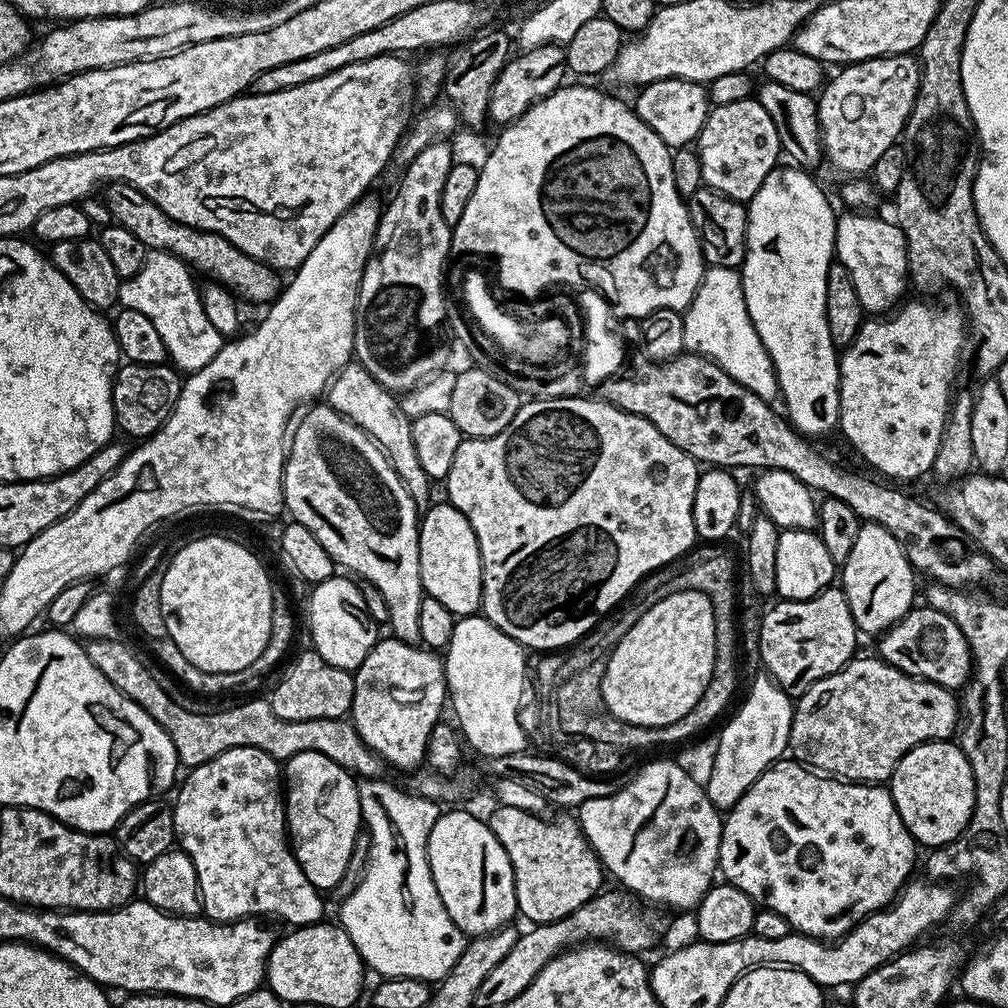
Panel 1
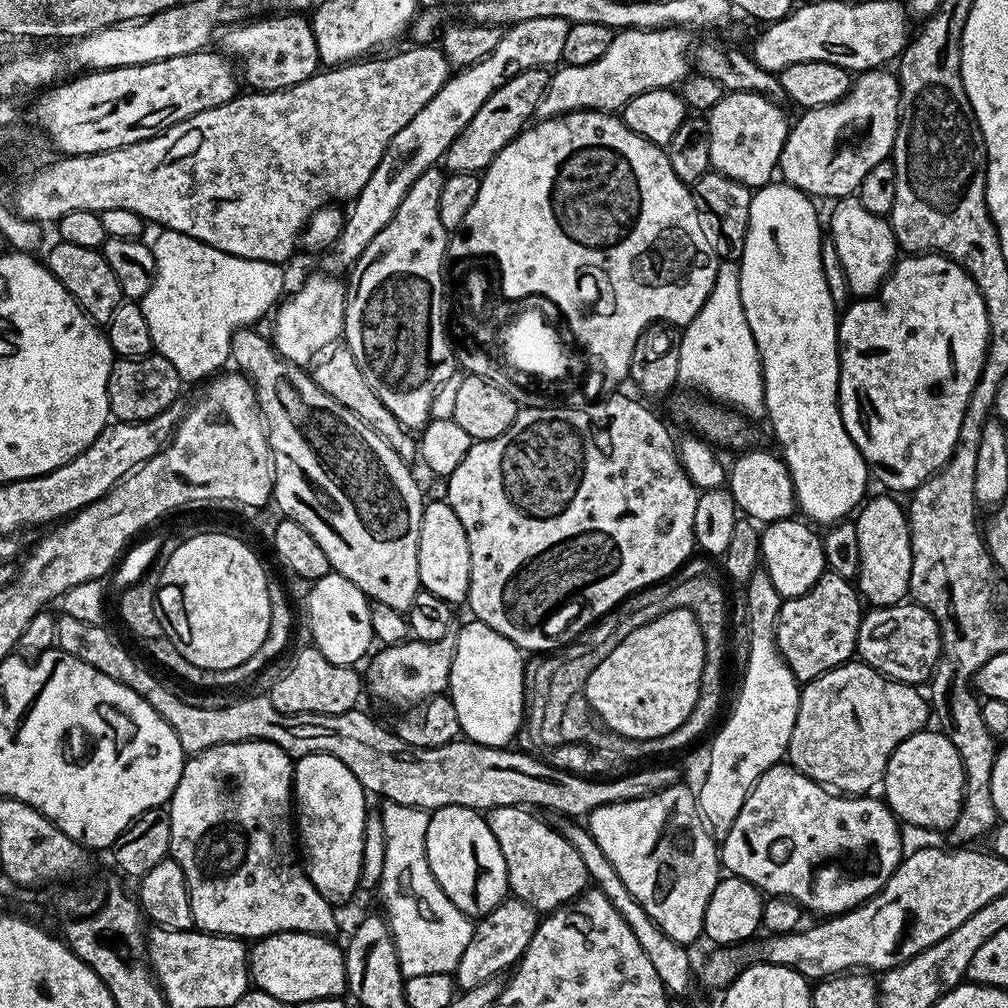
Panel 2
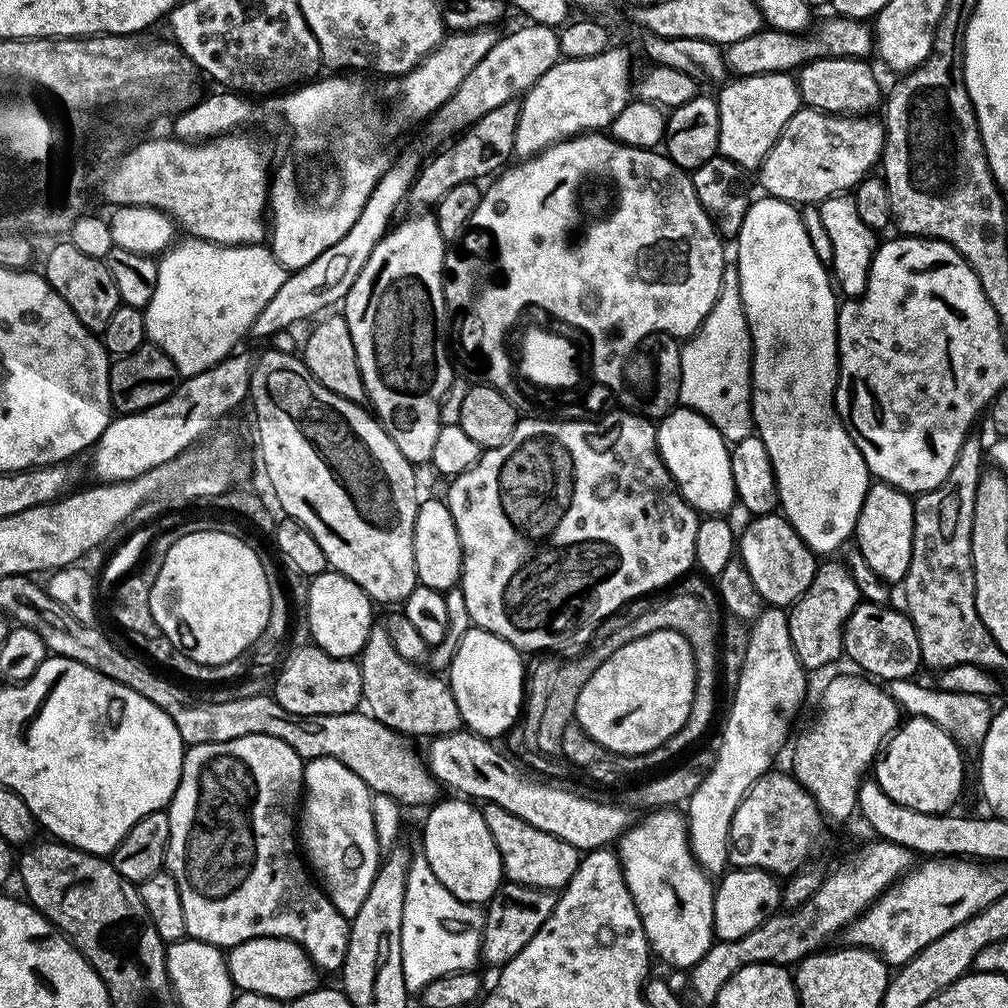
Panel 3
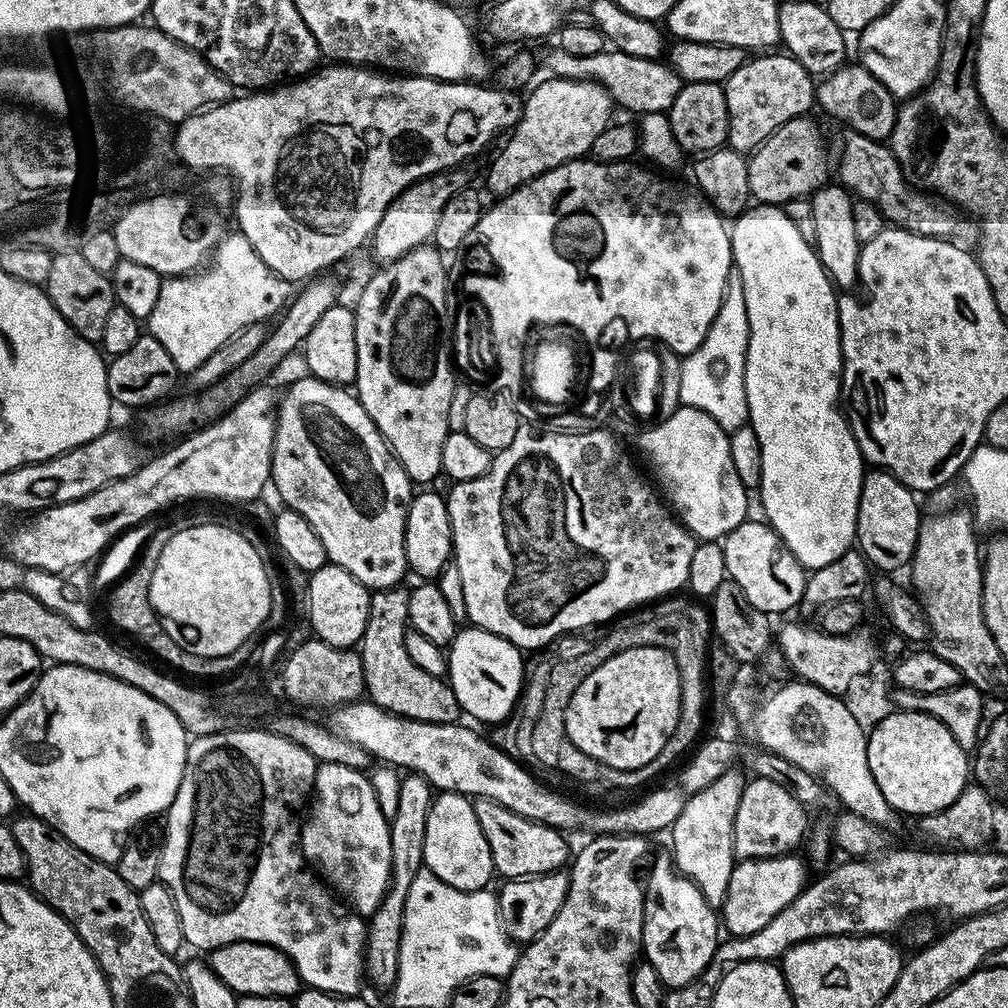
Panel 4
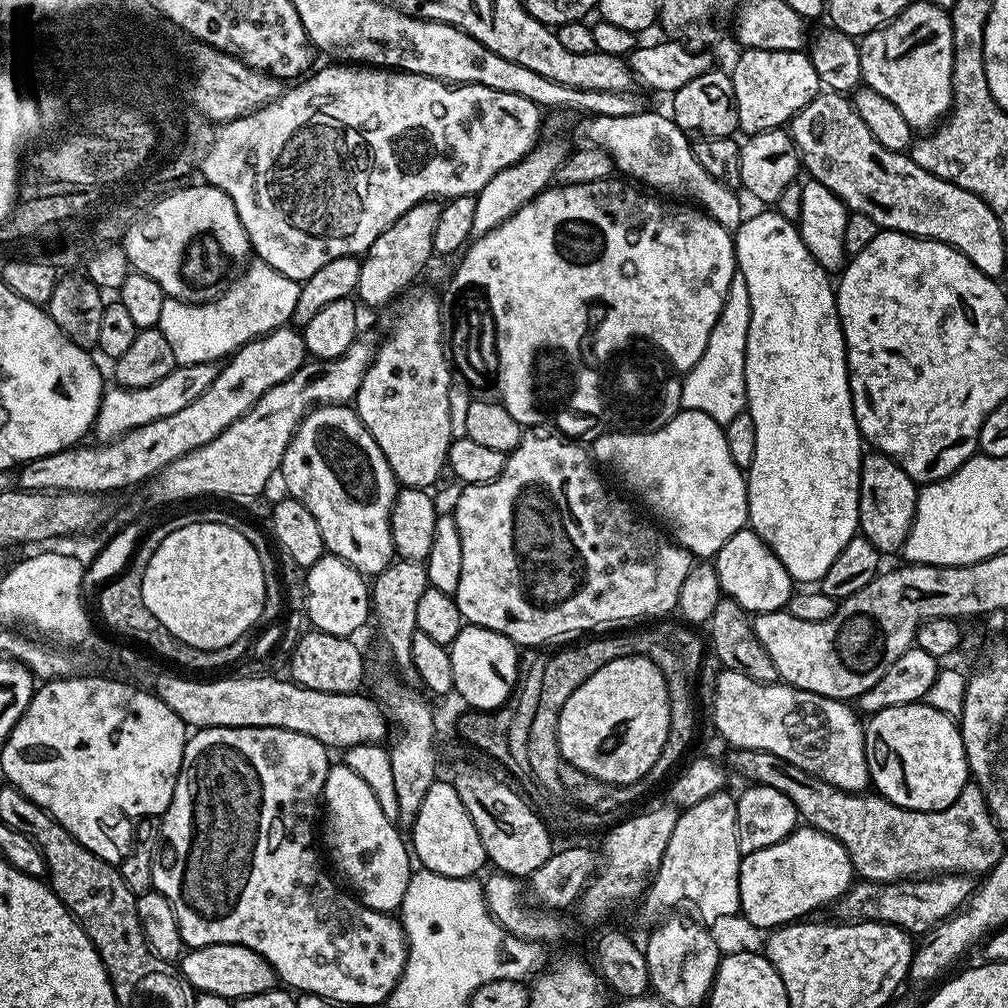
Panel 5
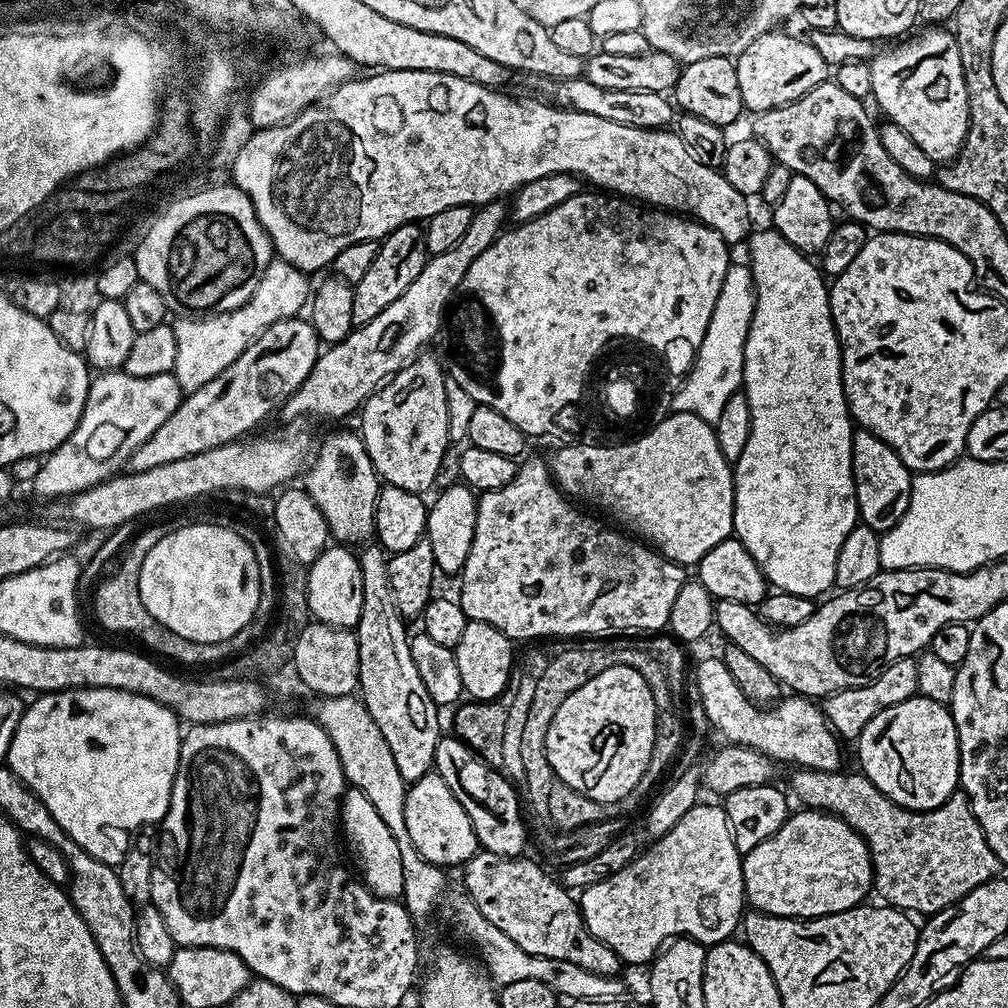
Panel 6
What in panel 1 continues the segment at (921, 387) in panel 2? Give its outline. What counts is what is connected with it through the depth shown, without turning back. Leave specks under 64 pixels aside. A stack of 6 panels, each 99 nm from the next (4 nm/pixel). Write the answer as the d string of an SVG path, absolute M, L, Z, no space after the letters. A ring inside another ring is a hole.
M910 300L901 303L891 314L865 319L860 333L839 357L839 431L844 431L845 438L870 467L877 468L881 477L892 482L916 480L923 472L932 472L932 463L942 442L942 430L948 421L954 377L960 367L960 354L964 351L966 339L966 317L955 303L932 305Z

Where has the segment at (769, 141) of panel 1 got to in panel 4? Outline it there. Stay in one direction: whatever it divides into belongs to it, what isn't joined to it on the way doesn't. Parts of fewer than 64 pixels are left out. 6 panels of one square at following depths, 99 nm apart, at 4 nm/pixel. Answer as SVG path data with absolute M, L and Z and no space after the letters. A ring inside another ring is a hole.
M756 54L724 81L726 110L728 111L727 147L736 152L755 152L778 126L790 122L795 116L811 113L814 108L814 78L799 62L787 54Z

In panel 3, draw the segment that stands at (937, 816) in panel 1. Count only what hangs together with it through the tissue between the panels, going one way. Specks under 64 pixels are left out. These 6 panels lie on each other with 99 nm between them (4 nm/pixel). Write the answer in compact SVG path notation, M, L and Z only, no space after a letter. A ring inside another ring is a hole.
M921 716L905 719L876 757L874 779L894 802L910 810L947 813L964 784L964 760L960 750L961 745L951 734L934 722Z

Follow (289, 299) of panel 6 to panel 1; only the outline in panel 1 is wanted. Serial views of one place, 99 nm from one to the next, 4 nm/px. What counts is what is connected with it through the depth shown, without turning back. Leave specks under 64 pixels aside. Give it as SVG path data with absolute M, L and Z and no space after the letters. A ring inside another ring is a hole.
M149 251L142 270L120 286L119 303L130 310L138 310L138 314L146 314L146 318L154 322L158 334L166 342L171 363L184 374L206 366L222 346L222 337L210 326L206 310L202 310L200 288L195 278L193 269L174 254Z

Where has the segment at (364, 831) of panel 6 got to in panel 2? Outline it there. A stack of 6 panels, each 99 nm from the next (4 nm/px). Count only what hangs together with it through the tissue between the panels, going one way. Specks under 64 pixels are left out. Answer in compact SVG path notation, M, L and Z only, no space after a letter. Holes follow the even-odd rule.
M310 754L295 761L292 773L294 785L294 828L298 833L298 844L302 849L302 867L310 882L326 898L328 903L339 906L343 900L357 895L362 872L362 838L364 837L364 819L369 809L364 808L366 793L364 787L350 774L350 770L338 758L330 754Z

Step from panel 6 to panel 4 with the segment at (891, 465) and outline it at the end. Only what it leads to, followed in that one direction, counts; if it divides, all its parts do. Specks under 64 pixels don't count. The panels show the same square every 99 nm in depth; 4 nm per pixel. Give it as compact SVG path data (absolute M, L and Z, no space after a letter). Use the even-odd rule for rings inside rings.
M868 470L864 473L856 539L859 551L864 553L869 565L884 574L896 574L900 567L911 565L912 555L918 542L918 530L922 519L917 493L908 488L892 472Z

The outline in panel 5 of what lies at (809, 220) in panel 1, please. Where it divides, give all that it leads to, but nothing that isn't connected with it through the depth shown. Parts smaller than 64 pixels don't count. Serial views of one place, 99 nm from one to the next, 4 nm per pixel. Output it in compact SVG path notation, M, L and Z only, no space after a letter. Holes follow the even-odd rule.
M760 210L757 216L743 221L735 229L734 243L736 245L736 267L746 278L746 290L750 290L750 330L746 338L746 390L748 391L748 411L754 418L754 458L746 469L746 483L748 485L748 524L768 543L770 550L786 566L793 581L812 580L819 582L830 570L830 562L838 558L838 554L850 542L852 536L857 535L860 515L858 514L858 498L860 497L860 462L862 459L862 437L860 427L856 425L854 410L852 409L852 395L848 389L848 354L844 351L844 335L836 309L836 293L829 273L806 250L800 237L800 229L795 223L782 218L775 210Z

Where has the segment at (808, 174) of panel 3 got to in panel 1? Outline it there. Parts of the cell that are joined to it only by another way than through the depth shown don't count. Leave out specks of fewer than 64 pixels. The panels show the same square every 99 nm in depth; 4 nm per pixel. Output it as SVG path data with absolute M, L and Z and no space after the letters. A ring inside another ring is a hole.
M915 55L879 56L850 64L839 69L836 77L829 79L818 93L816 113L820 119L822 152L834 167L844 174L871 173L874 162L886 154L903 137L904 127L910 118L914 98L920 85L920 61Z

